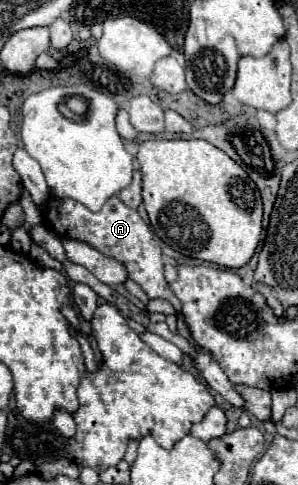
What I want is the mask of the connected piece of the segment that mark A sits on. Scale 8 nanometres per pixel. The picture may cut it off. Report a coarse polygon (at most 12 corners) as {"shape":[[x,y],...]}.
{"shape":[[50,197],[42,225],[122,263],[150,299],[174,305],[178,333],[200,347],[164,279],[164,242],[136,209],[98,211]]}

